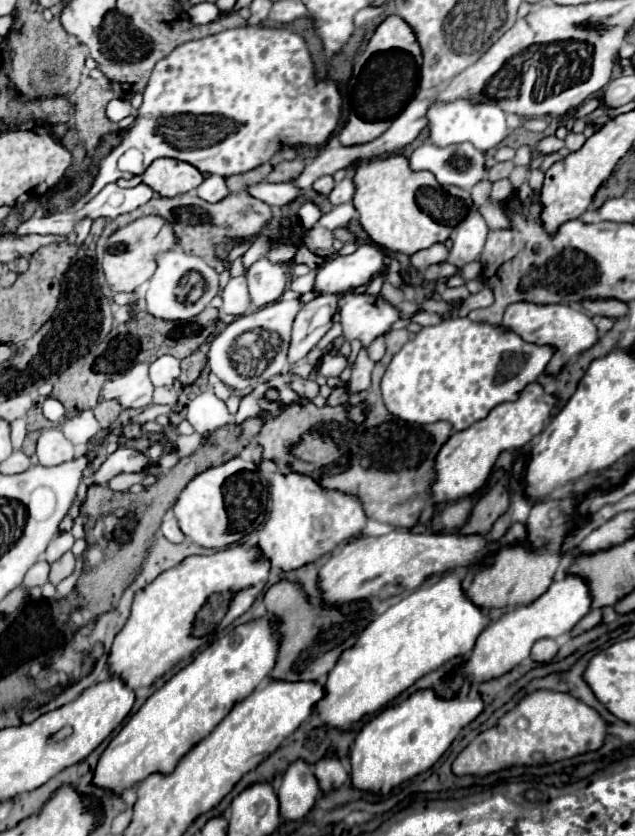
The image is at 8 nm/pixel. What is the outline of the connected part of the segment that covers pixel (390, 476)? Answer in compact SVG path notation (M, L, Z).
M391 329L385 333L385 355L375 363L373 385L365 393L351 395L349 405L367 403L367 415L363 423L353 423L347 417L347 407L315 407L309 399L293 403L277 417L267 417L257 435L263 461L273 461L281 473L301 473L325 489L341 491L357 497L363 503L367 519L389 523L393 527L413 527L419 521L419 513L429 499L429 487L433 483L433 461L441 445L451 435L447 421L435 421L429 425L405 423L393 417L383 405L379 383L393 359L393 355L409 341L407 329Z

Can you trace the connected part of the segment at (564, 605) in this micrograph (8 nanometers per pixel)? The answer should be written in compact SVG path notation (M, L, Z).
M567 575L563 579L557 579L531 605L519 605L519 607L507 611L501 619L497 619L487 629L483 629L475 641L473 651L463 659L463 663L459 667L449 671L447 677L461 671L465 677L471 675L475 685L497 679L497 677L509 673L513 667L517 667L523 659L527 659L535 641L569 633L589 611L591 611L589 587L581 581L581 577Z

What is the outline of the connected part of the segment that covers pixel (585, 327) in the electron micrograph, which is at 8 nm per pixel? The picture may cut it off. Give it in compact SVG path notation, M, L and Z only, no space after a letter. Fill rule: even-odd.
M513 303L505 309L503 327L517 333L523 341L535 343L535 345L551 345L555 347L555 353L545 369L545 375L559 375L563 365L573 357L587 349L591 349L597 341L597 327L595 323L581 311L569 307L569 305L529 305L529 303Z

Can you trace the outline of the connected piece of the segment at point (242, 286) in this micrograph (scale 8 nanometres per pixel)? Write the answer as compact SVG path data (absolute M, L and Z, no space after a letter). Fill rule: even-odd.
M245 275L229 279L229 283L225 285L221 297L223 297L223 307L221 307L221 309L223 309L225 313L229 313L229 315L233 315L233 317L245 315L245 313L251 309Z

